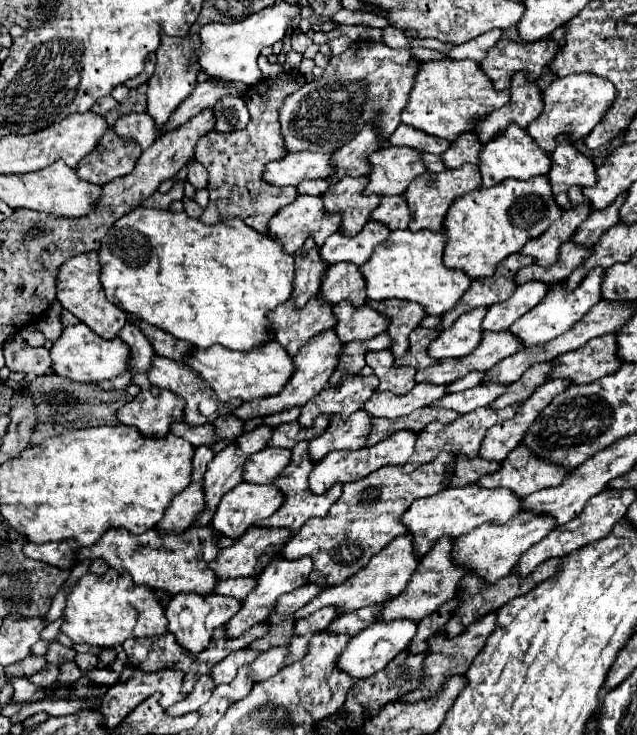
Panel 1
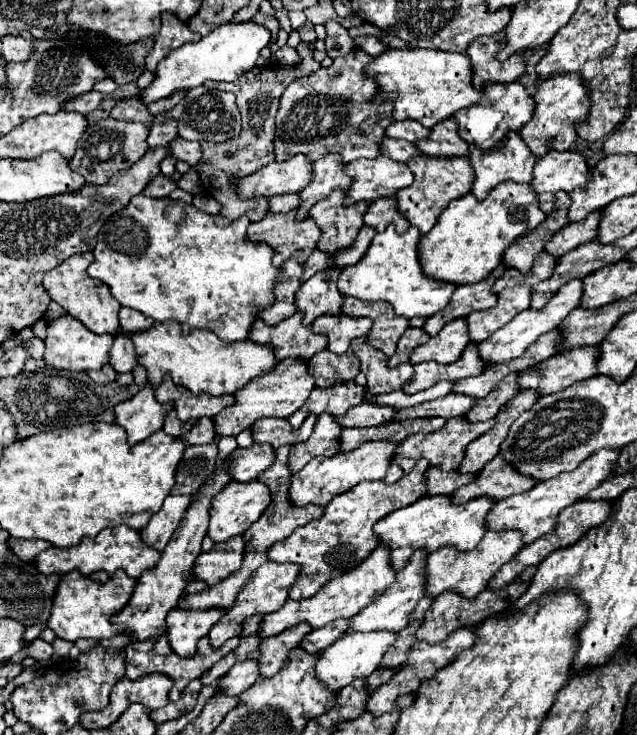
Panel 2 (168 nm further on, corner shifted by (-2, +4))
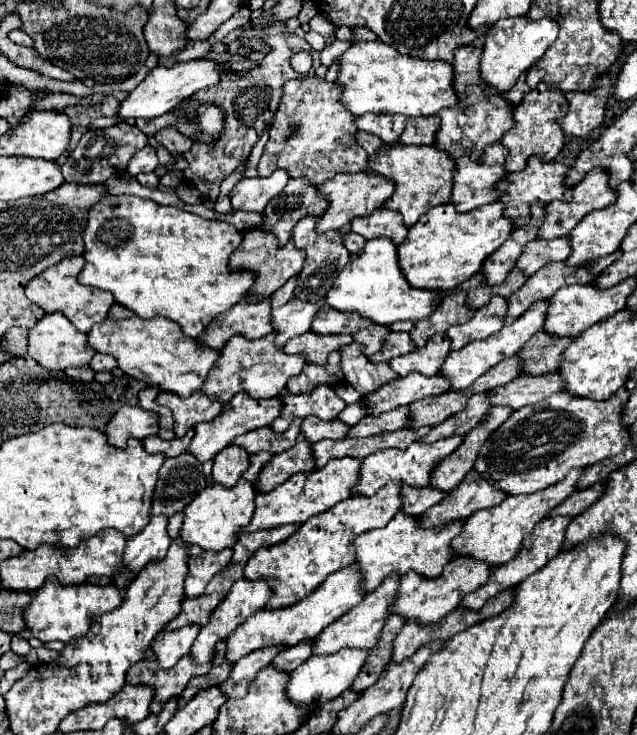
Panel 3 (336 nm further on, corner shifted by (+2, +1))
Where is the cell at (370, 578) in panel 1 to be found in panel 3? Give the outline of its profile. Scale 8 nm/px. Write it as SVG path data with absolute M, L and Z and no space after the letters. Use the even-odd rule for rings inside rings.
M348 566L342 568L338 572L334 572L332 576L328 576L324 580L324 584L320 584L320 588L316 588L316 592L312 592L308 598L300 600L300 604L294 604L292 608L280 608L276 612L268 612L268 610L258 610L256 614L252 614L250 618L246 618L228 638L226 638L226 662L228 664L236 664L242 656L264 648L264 646L296 646L300 642L312 640L316 638L328 624L332 624L334 620L338 620L344 612L348 612L348 608L354 608L356 604L360 604L360 600L364 598L362 590L362 574L356 566Z

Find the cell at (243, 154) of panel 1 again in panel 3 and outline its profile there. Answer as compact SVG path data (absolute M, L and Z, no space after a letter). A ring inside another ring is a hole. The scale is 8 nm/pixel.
M272 22L266 28L246 30L244 38L258 38L258 40L266 42L270 48L274 48L274 46L282 48L282 44L284 46L290 44L292 50L270 50L256 68L242 70L242 72L224 72L220 76L220 84L204 88L194 96L194 100L198 100L200 104L214 104L226 112L226 122L224 122L224 128L220 132L220 138L210 142L210 144L194 142L192 148L186 152L188 168L182 174L186 176L186 180L190 184L194 182L194 186L202 192L202 196L206 200L216 200L222 180L228 178L238 168L238 164L250 156L250 150L260 140L262 132L272 122L274 112L278 110L278 104L282 98L282 86L286 84L286 80L300 76L292 70L292 66L288 62L290 56L294 52L300 52L300 50L308 50L312 54L314 66L310 68L308 76L314 76L316 68L320 66L320 54L316 50L312 50L304 38L296 36L294 32L288 32L284 22Z

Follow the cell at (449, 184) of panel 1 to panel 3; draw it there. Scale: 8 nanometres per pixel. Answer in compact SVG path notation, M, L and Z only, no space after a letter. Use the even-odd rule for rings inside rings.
M396 142L396 144L384 144L380 152L368 156L368 166L364 172L380 174L394 182L394 194L386 200L384 208L400 212L404 224L412 226L430 208L448 202L448 196L452 192L454 170L456 170L454 160L450 156L444 156L444 152L436 152L436 148L432 146L404 146Z

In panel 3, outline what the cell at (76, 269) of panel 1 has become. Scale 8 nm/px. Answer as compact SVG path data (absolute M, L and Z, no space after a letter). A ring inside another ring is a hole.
M82 256L62 258L58 264L54 264L52 268L48 268L46 272L38 274L36 278L32 278L28 282L26 296L36 306L40 306L44 312L62 312L80 332L88 332L94 324L106 320L108 310L114 304L114 300L112 300L112 294L108 294L104 290L84 288L84 284L78 284L76 276L78 276L82 266L84 266L84 258Z

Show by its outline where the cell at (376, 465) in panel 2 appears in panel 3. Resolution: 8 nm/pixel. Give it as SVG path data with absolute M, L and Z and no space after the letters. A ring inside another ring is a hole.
M330 460L324 468L296 474L288 478L284 484L276 486L268 494L256 496L256 510L250 520L250 524L242 532L258 532L266 528L276 528L282 524L302 524L308 518L326 512L340 500L346 500L350 496L352 486L356 486L356 480L360 478L360 460Z

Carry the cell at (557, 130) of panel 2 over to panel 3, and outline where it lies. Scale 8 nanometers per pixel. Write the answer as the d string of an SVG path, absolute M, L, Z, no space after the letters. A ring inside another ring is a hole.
M540 84L538 88L530 90L524 100L514 108L514 128L508 130L500 144L508 150L504 168L508 172L520 172L526 166L526 160L530 156L540 156L544 162L550 162L558 156L558 152L564 146L564 132L562 128L558 128L558 118L564 116L568 110L566 106L566 98L560 92L560 88L556 88L556 84Z

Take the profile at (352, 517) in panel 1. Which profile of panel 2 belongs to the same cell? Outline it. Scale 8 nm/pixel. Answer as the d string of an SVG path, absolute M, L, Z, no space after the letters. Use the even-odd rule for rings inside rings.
M420 459L416 467L402 477L400 481L388 485L384 481L362 481L356 487L352 487L348 493L342 493L340 497L334 497L326 507L320 519L310 521L304 527L298 527L288 539L278 541L268 549L270 561L276 563L298 563L300 577L290 589L290 599L306 599L312 597L320 587L324 587L332 577L344 575L346 571L358 567L378 545L380 537L374 533L372 525L386 517L388 513L412 505L420 497L428 493L426 485L426 469L428 461Z

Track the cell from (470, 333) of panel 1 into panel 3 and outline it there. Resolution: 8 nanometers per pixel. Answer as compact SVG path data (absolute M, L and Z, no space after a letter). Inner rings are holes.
M434 334L424 348L416 348L410 354L392 358L390 366L400 378L404 378L410 372L420 372L424 376L436 376L436 372L440 370L440 364L448 356L448 352L450 352L448 336Z

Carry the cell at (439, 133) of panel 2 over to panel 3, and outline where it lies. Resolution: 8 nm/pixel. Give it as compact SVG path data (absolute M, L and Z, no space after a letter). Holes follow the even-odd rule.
M420 116L420 118L408 118L404 132L400 136L402 144L418 144L418 146L430 146L432 136L436 134L436 128L440 126L438 116Z

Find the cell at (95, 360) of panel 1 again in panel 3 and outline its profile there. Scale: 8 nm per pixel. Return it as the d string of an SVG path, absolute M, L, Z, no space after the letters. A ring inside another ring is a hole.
M60 312L44 314L36 322L36 326L28 330L28 356L48 370L66 370L70 366L86 366L90 364L94 354L96 352L90 348L88 336L82 332L76 332L76 328L72 328L72 324L68 324L68 318Z

